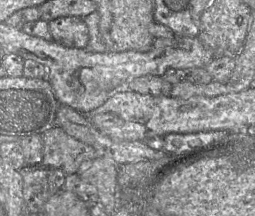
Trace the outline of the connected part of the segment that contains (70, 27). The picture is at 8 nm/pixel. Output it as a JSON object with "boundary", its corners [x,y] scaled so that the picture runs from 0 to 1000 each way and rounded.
{"boundary":[[[231,79],[188,111],[208,190],[247,213],[329,227],[349,194],[349,139],[325,83]]]}

